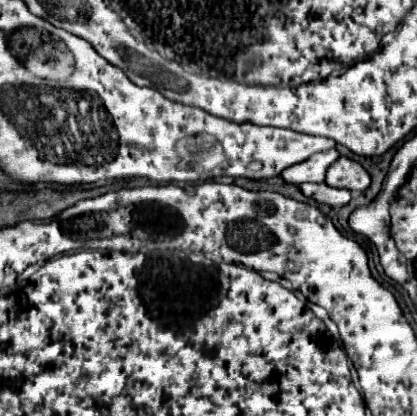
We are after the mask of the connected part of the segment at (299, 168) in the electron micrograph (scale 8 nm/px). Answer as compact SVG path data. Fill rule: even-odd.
M328 150L328 152L320 152L316 156L310 156L308 160L304 160L304 164L294 164L292 168L286 168L282 172L282 178L288 184L302 184L302 182L324 182L326 170L328 166L338 158L338 150Z

